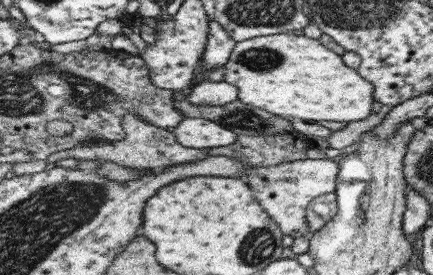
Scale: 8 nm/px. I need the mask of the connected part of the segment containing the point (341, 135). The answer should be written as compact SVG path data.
M383 104L378 112L366 116L364 120L356 120L356 122L346 123L343 128L332 131L330 136L325 139L328 148L341 149L350 146L358 139L360 134L366 133L376 127L376 125L382 123L382 119L386 117L386 114L389 113L391 108L392 106Z

